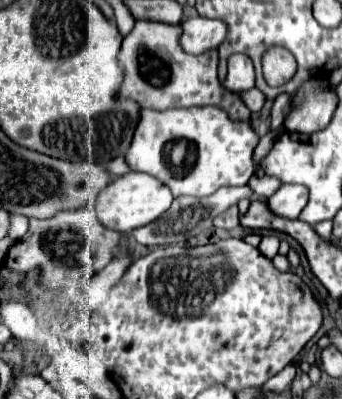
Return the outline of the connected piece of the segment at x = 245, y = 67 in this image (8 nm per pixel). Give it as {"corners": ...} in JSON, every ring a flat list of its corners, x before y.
{"corners":[[234,54,228,59,228,77,222,83,232,91,246,91,254,87,254,65,250,57,244,54]]}

